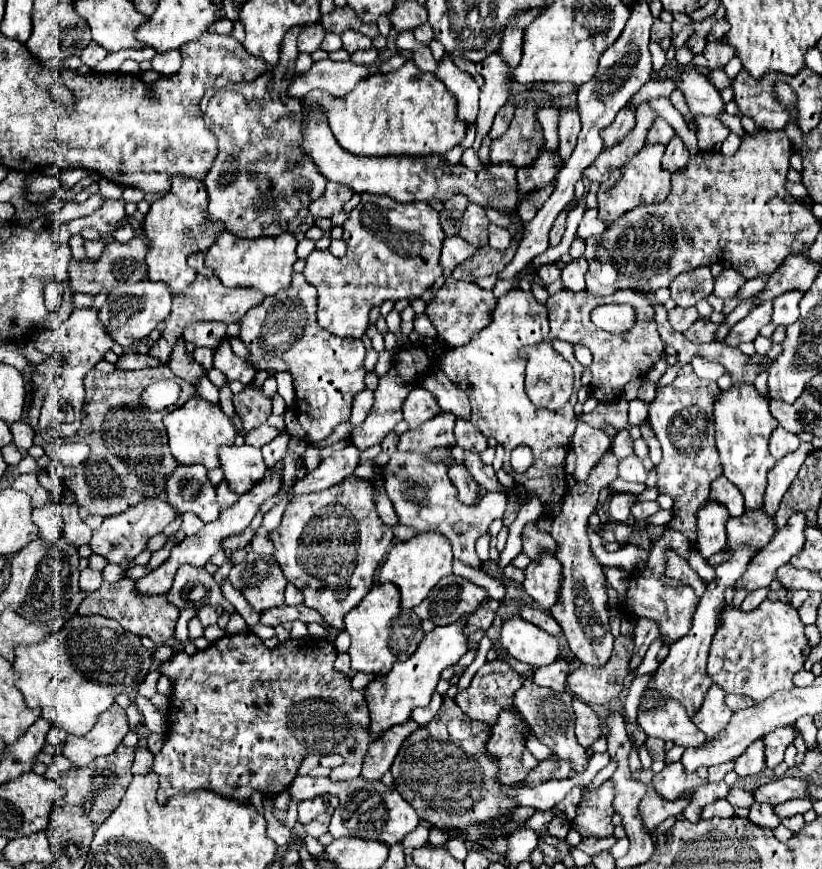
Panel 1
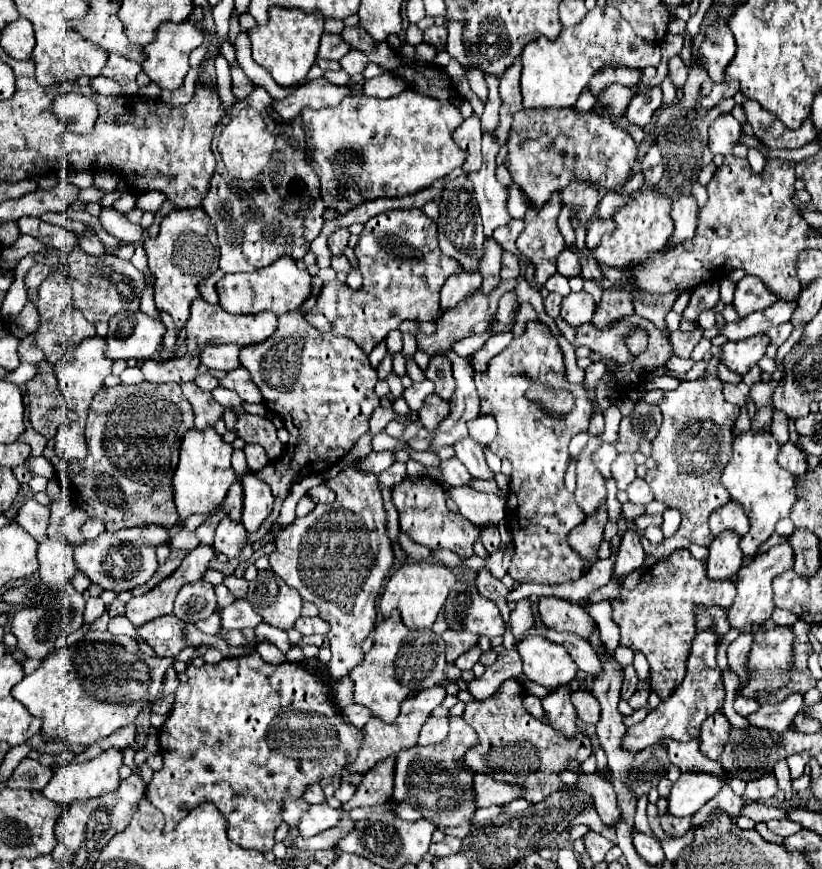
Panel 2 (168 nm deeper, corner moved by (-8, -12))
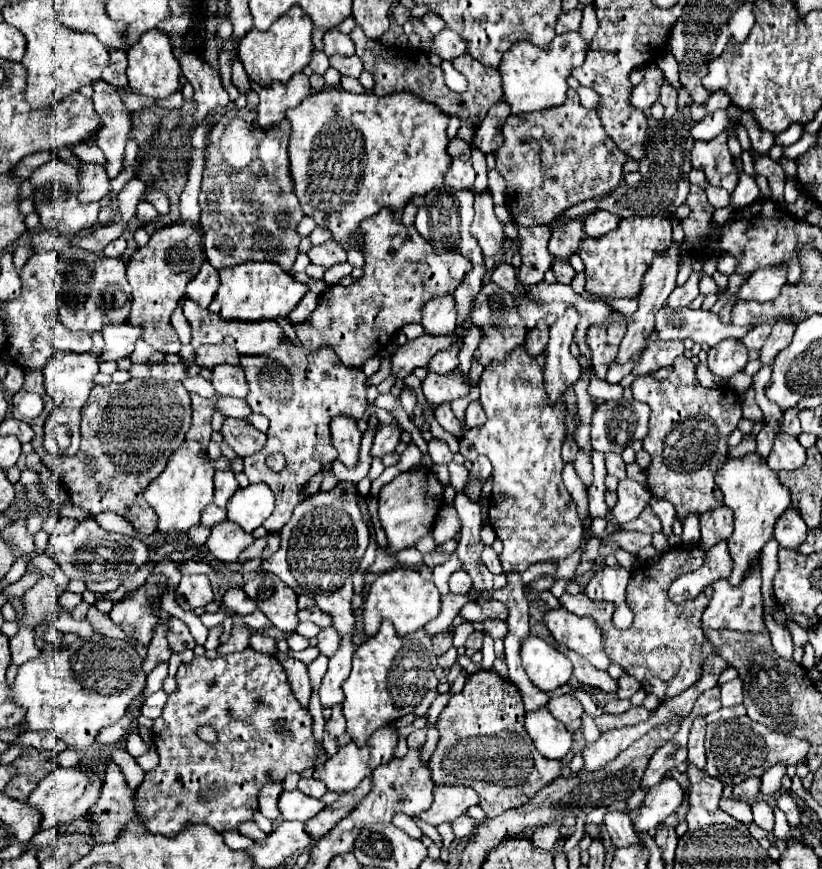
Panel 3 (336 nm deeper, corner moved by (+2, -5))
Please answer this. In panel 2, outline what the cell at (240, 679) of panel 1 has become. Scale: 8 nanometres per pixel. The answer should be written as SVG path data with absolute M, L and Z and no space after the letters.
M256 651L242 655L242 657L228 657L222 659L220 663L204 663L202 667L194 667L192 663L186 667L184 673L178 673L178 689L176 689L176 703L172 713L168 715L166 723L160 727L160 747L162 747L162 759L164 765L158 773L152 775L152 781L146 787L146 795L150 799L150 803L154 803L154 807L158 807L164 813L166 819L166 831L172 831L178 821L182 821L182 817L186 817L194 807L198 807L198 803L204 801L212 801L222 815L228 821L228 837L238 843L240 847L246 849L256 849L256 851L270 851L274 845L274 833L282 823L282 807L286 799L298 799L304 795L306 787L312 783L318 783L326 777L340 777L342 781L350 783L352 787L358 787L364 775L346 775L346 763L350 763L350 759L356 759L358 755L358 745L362 745L362 729L352 727L350 721L344 719L342 711L336 709L334 699L330 697L330 687L318 677L316 671L312 671L308 665L304 663L290 663L284 661L280 665L270 665L266 663Z

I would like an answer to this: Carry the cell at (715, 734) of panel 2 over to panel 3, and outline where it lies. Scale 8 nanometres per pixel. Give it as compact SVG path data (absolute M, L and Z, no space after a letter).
M702 716L694 720L694 726L690 730L690 740L688 740L688 762L694 764L696 768L704 770L706 766L706 754L704 754L704 734L706 734L706 722Z

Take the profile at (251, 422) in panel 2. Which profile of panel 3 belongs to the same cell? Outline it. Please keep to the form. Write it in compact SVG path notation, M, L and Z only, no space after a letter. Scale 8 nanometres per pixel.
M236 418L224 420L222 436L240 458L258 452L266 440L266 434L256 430L248 420L236 420Z

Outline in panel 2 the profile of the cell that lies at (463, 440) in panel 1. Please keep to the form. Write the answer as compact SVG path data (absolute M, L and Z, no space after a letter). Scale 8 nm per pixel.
M478 415L476 419L470 421L468 433L474 441L478 441L482 447L486 447L488 443L494 441L496 435L496 421L492 415Z

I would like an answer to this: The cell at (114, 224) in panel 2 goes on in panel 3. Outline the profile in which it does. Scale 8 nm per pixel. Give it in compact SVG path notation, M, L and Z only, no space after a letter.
M140 202L140 204L138 204L136 218L144 220L144 222L150 222L150 220L154 220L156 216L158 216L158 212L156 212L156 208L154 208L150 202Z

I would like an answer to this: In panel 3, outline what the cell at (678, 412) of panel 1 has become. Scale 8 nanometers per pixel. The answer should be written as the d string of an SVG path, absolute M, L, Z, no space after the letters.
M678 356L672 364L672 372L668 378L658 380L652 376L640 376L632 382L634 400L644 402L650 406L650 422L648 422L648 436L644 436L642 444L644 450L652 456L652 464L648 466L648 490L662 500L674 504L676 514L680 520L686 518L690 512L708 512L722 506L722 492L714 482L720 464L728 460L728 436L736 428L738 420L742 418L742 408L738 394L730 388L704 388L694 378L694 364L686 356Z

